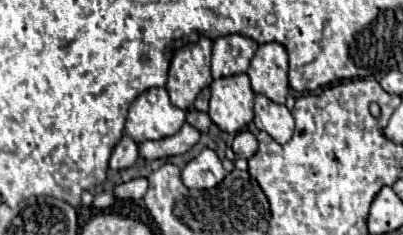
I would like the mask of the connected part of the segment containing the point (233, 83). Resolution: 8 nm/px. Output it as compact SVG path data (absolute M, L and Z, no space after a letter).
M234 74L210 84L210 118L224 132L240 132L254 118L254 92L248 74Z

